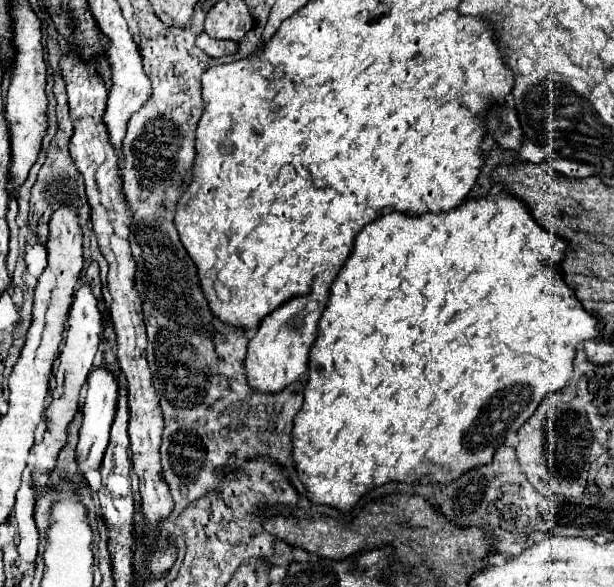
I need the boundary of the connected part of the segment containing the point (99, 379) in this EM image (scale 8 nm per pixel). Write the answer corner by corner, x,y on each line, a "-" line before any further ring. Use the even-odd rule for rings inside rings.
105,366
93,370
91,376
87,378
83,422
81,422
81,428
79,428
79,444
77,444
77,450
75,450
81,474
87,474
89,470
95,470
103,460
103,452
109,444
109,428
113,424
113,418
115,418
115,396
117,396
115,376
111,376
111,372
107,372

